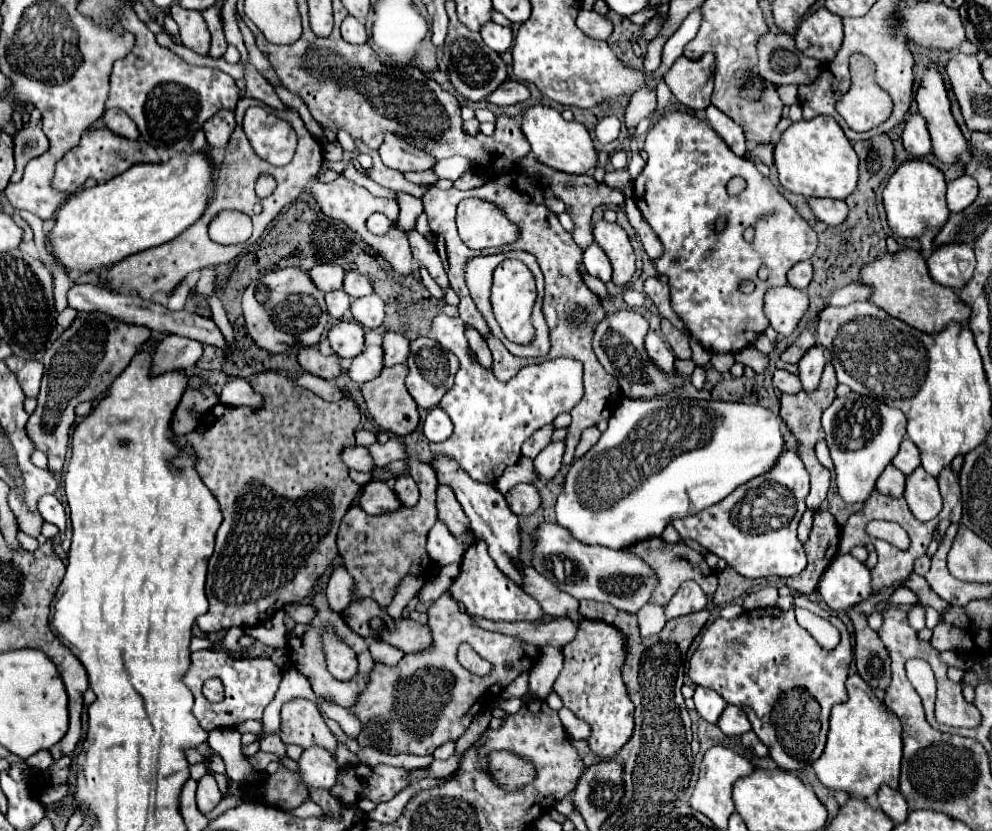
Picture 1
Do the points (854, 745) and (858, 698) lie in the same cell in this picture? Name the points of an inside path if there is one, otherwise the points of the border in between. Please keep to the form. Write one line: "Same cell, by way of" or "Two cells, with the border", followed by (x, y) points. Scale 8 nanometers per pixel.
Same cell, by way of (854, 722)

